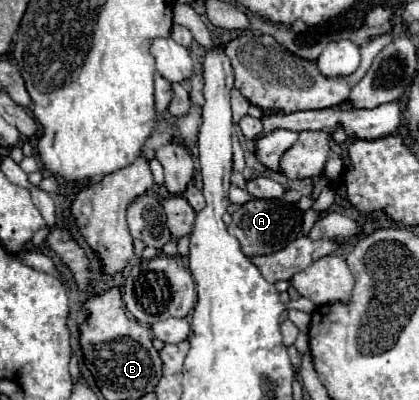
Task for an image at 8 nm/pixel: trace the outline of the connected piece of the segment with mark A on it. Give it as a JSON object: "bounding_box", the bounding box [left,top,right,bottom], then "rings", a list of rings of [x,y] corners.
{"bounding_box":[228,200,302,256],"rings":[[[250,200],[242,204],[234,214],[228,226],[228,232],[238,238],[242,252],[246,256],[272,254],[286,248],[292,240],[300,236],[302,230],[302,210],[296,204],[284,200]]]}

